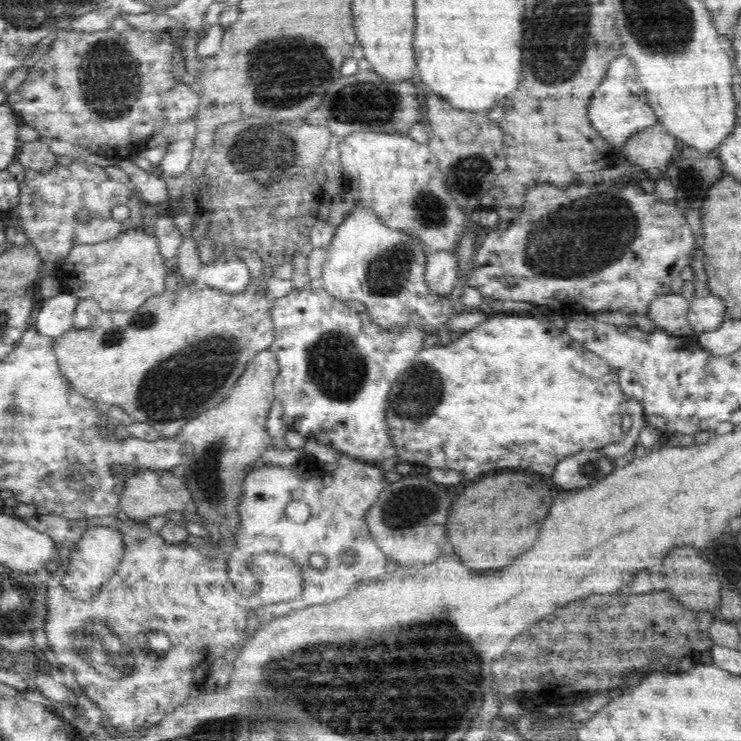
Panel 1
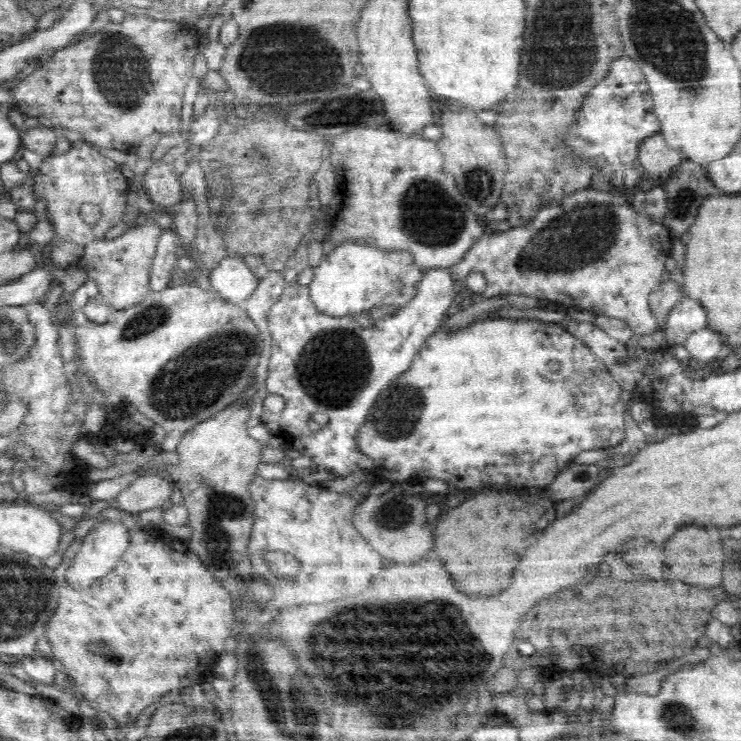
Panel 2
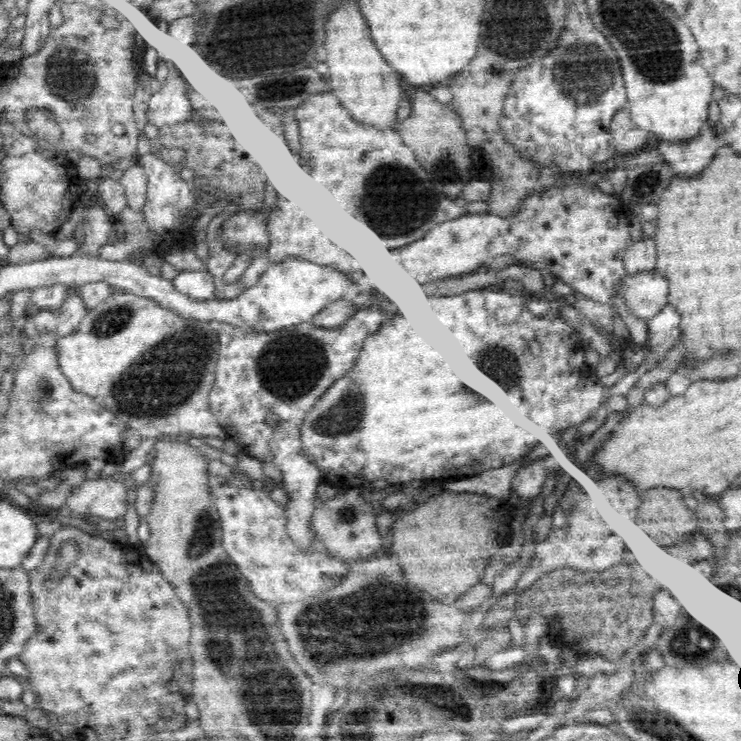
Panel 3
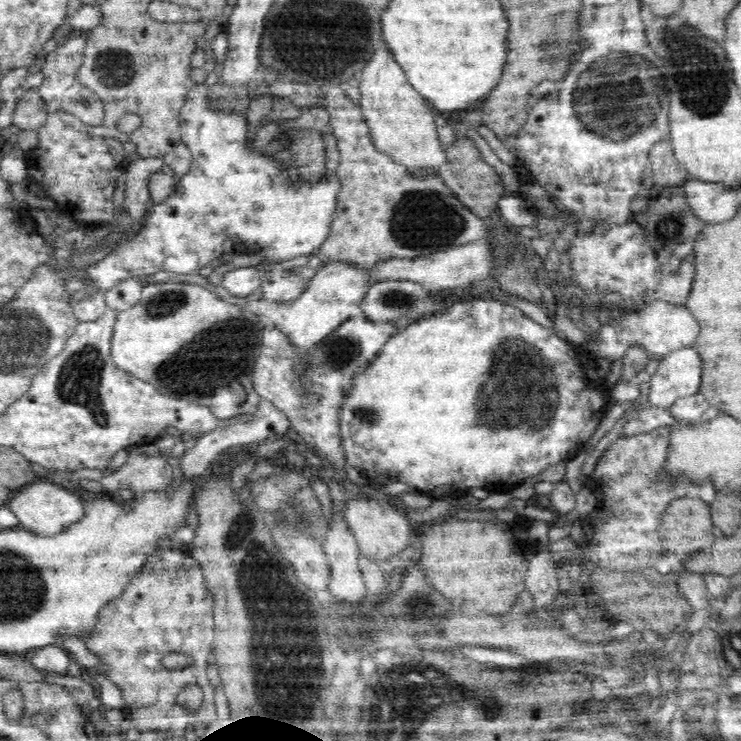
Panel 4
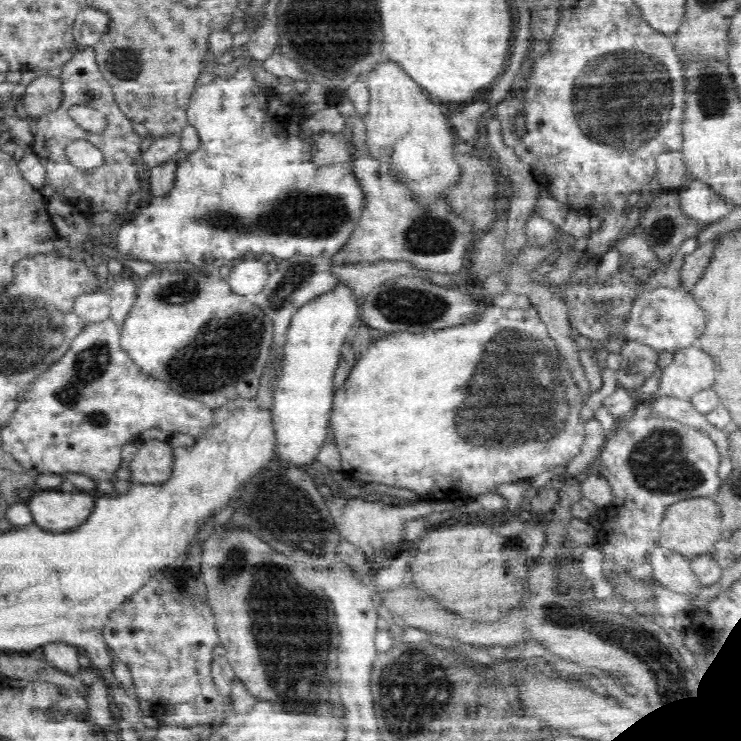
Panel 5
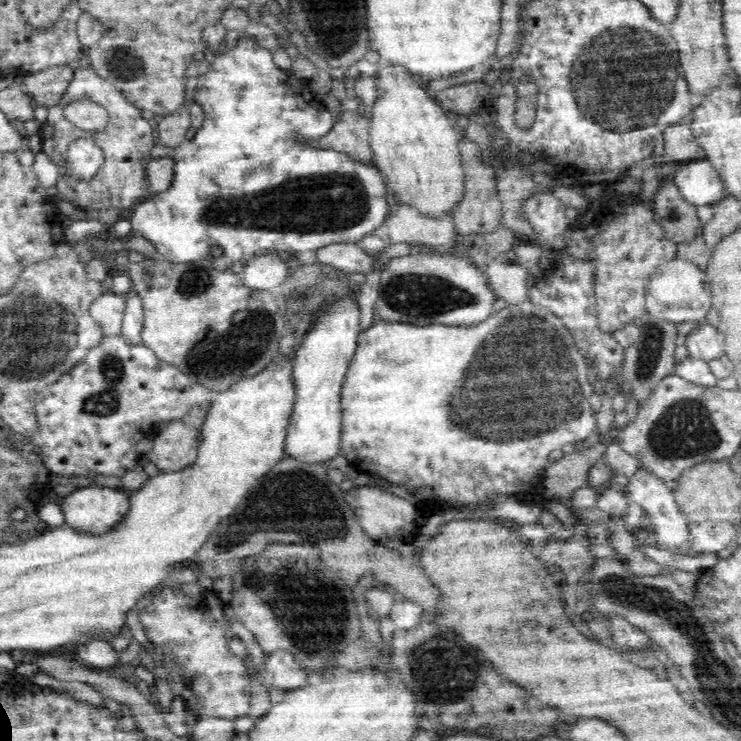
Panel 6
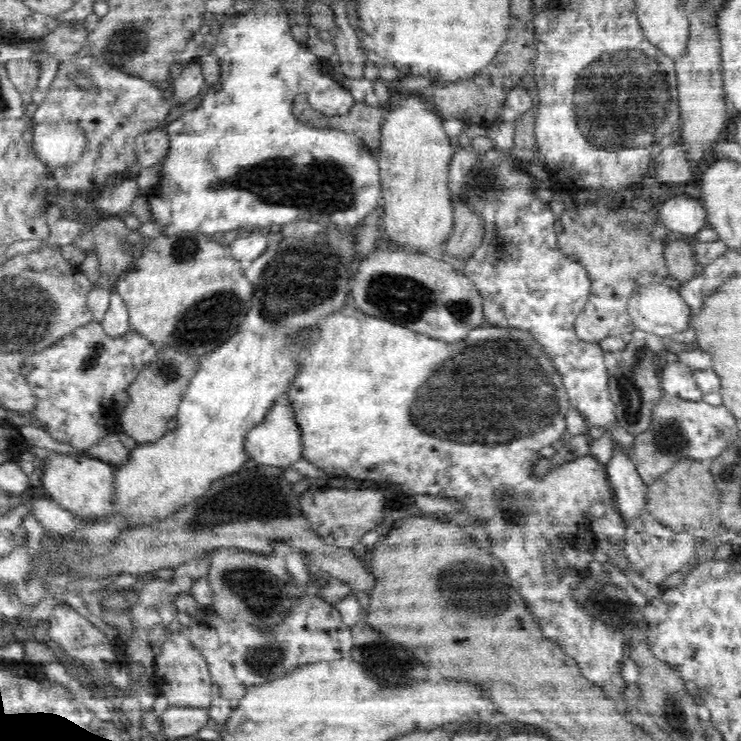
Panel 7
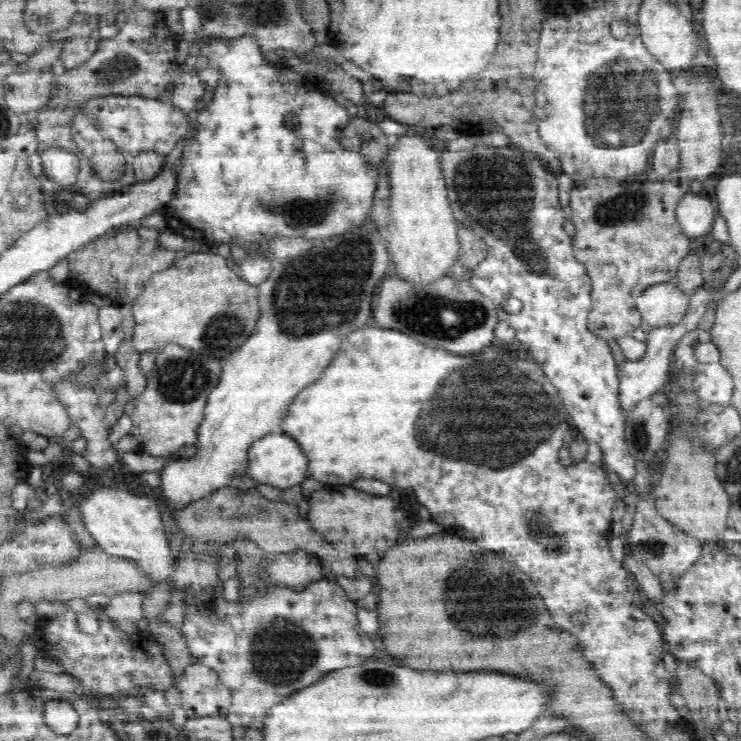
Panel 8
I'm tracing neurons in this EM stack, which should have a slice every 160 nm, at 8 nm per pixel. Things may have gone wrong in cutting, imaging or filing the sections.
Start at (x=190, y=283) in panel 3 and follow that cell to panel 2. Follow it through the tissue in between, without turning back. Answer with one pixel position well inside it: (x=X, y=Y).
(x=232, y=281)

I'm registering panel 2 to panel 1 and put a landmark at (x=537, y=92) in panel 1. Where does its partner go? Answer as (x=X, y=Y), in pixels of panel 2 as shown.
(x=542, y=97)

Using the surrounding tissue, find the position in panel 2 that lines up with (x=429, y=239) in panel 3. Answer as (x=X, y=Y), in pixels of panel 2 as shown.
(x=461, y=260)

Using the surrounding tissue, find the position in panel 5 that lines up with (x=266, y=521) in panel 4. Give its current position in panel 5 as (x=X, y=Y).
(x=268, y=531)

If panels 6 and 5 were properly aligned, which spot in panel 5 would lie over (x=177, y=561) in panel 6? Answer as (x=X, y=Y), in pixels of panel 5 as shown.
(x=155, y=563)

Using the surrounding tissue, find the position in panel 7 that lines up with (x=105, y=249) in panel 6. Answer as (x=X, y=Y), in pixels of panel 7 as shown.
(x=91, y=232)

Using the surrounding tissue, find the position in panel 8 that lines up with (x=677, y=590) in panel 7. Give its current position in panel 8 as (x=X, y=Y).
(x=690, y=592)

